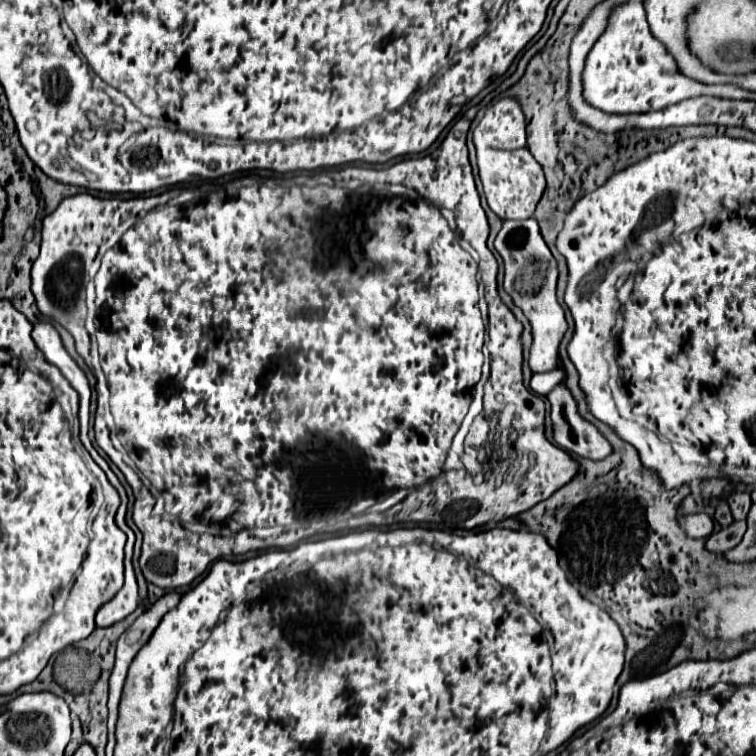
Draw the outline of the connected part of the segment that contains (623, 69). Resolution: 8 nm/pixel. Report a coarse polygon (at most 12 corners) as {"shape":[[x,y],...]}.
{"shape":[[644,5],[610,11],[582,71],[604,113],[648,113],[698,95],[750,99],[680,75]]}

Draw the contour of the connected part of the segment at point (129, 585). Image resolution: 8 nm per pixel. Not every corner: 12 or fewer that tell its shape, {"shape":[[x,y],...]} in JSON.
{"shape":[[126,567],[122,591],[96,613],[96,627],[110,627],[138,607],[138,585]]}

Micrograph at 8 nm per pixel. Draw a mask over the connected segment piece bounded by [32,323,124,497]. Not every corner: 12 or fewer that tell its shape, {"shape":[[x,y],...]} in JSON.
{"shape":[[36,323],[36,347],[80,395],[80,441],[124,497],[120,481],[88,437],[90,385],[50,323]]}

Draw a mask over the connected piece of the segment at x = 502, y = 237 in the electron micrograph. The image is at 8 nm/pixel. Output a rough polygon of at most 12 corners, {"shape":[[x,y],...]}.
{"shape":[[536,219],[494,241],[504,291],[532,327],[532,373],[556,369],[568,325]]}

